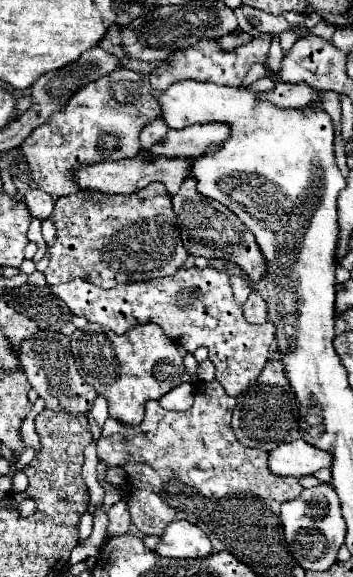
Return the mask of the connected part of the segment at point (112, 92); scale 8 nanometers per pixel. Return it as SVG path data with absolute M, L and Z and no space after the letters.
M117 68L75 92L59 112L53 112L45 124L27 136L21 144L27 174L41 190L69 196L79 190L71 176L73 168L139 156L139 132L155 118L161 118L161 108L149 92L147 78L127 68Z

